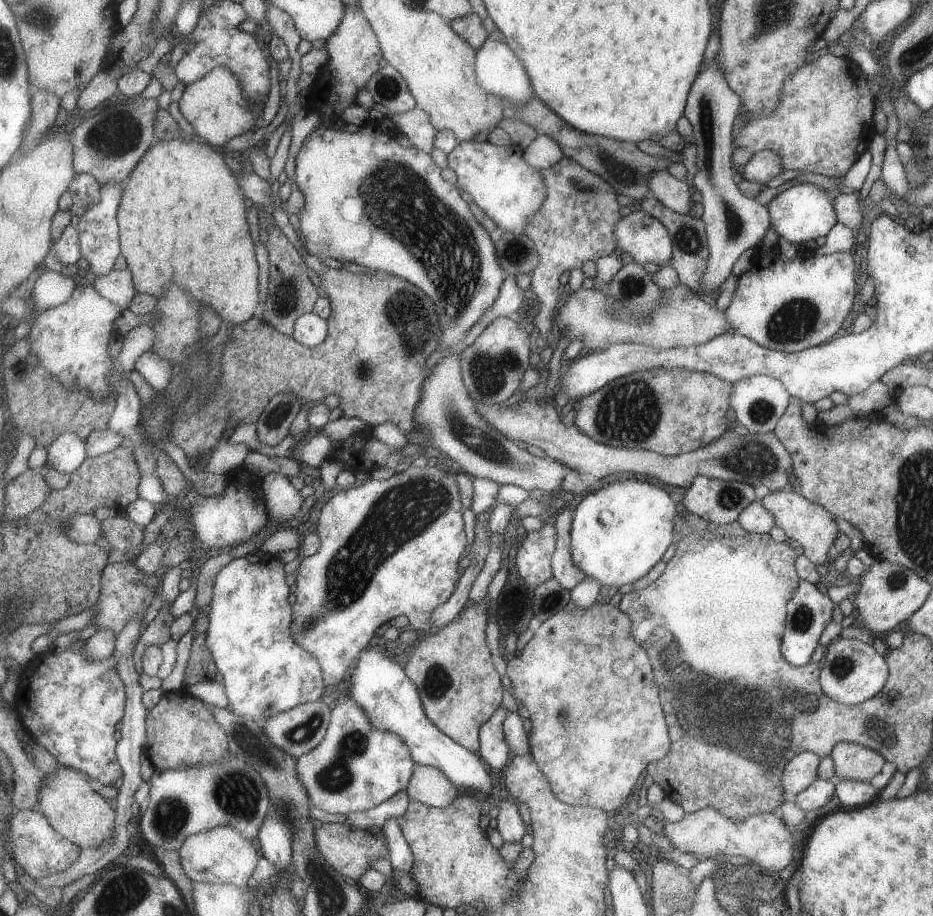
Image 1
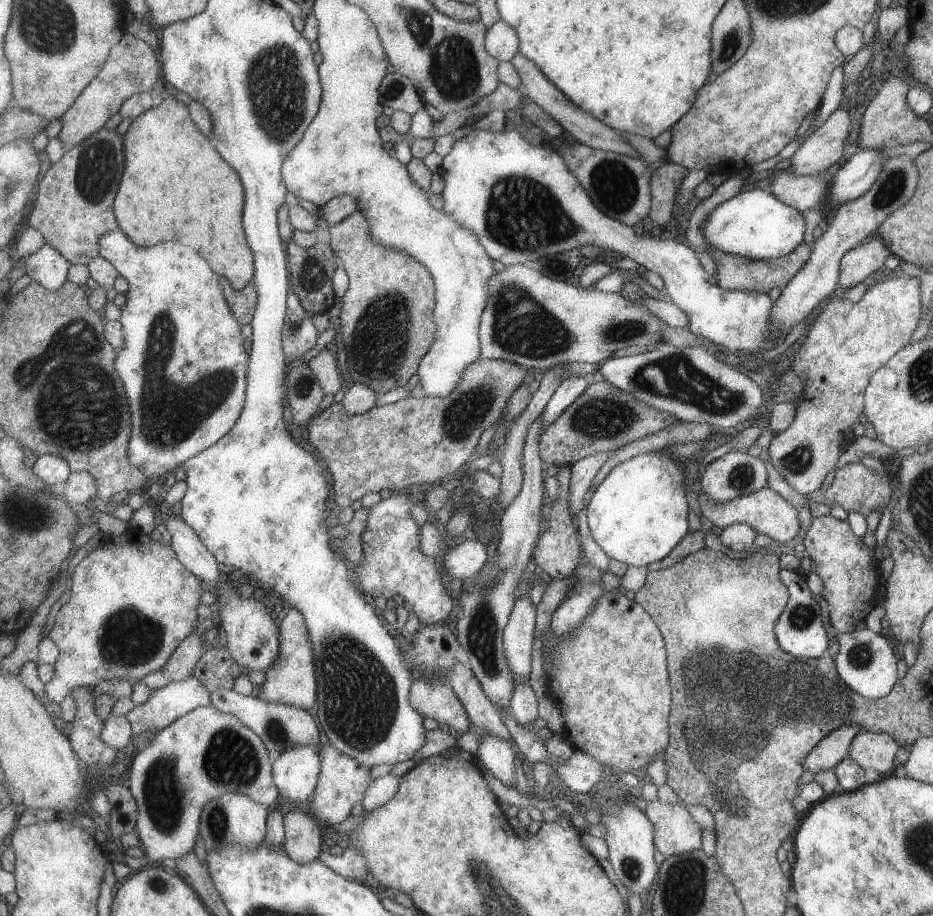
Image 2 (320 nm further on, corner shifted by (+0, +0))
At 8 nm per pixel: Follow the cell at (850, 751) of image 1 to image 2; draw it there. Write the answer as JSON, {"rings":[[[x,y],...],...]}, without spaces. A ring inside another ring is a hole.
{"rings":[[[859,731],[852,739],[848,757],[863,770],[871,768],[883,777],[893,768],[893,754],[897,744],[893,744],[890,734]]]}

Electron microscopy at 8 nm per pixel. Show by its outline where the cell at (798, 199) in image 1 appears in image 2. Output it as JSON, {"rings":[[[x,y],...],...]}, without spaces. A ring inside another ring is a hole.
{"rings":[[[751,188],[751,190],[738,192],[729,200],[717,205],[703,219],[700,229],[710,251],[717,249],[721,254],[737,255],[754,261],[765,260],[785,256],[801,244],[805,224],[800,213],[800,211],[779,202],[771,193],[767,194],[759,189]]]}

